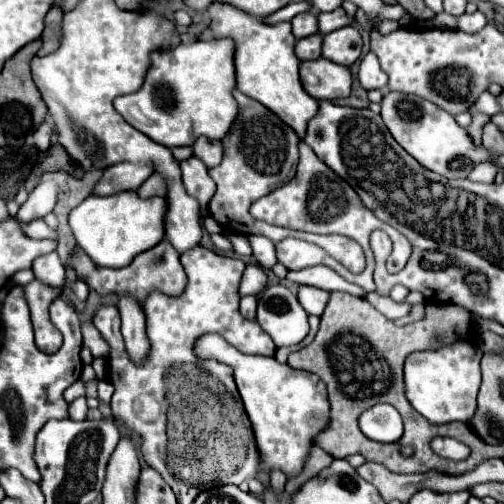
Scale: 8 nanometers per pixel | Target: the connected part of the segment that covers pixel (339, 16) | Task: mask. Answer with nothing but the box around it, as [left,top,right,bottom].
[318,7,354,35]

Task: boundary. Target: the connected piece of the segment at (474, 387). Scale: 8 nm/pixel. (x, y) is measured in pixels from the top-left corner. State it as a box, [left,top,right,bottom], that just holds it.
[406,341,480,423]

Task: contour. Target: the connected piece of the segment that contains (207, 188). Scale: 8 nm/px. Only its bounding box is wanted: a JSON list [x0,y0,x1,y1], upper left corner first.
[180,157,216,207]

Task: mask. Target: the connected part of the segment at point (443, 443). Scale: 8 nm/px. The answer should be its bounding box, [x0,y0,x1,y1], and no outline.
[432,437,470,459]

